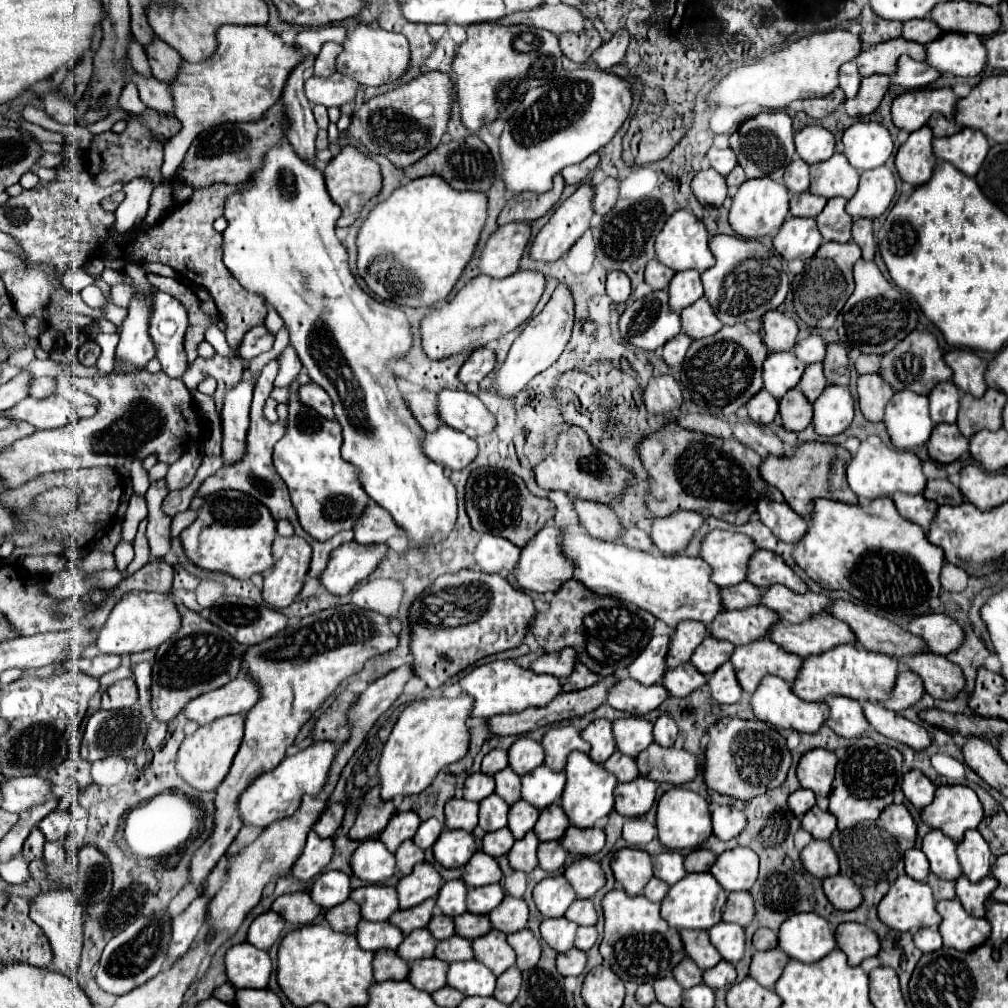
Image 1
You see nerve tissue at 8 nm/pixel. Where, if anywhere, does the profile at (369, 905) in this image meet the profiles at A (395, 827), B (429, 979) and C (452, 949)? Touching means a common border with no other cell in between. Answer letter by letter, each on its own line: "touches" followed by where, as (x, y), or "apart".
A: apart
B: apart
C: apart

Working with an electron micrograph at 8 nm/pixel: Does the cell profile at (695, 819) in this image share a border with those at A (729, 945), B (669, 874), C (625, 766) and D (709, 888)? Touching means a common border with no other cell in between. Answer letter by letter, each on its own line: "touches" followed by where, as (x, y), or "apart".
A: apart
B: touches (675, 849)
C: apart
D: apart

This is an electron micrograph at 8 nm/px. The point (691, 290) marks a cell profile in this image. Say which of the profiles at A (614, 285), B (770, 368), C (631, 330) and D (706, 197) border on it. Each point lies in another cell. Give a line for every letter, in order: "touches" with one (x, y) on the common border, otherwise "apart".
A: apart
B: apart
C: touches (669, 304)
D: apart

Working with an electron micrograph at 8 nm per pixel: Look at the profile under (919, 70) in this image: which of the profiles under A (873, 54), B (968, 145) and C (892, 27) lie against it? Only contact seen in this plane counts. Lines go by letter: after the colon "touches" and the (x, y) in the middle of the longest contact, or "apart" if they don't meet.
A: touches (907, 56)
B: apart
C: apart

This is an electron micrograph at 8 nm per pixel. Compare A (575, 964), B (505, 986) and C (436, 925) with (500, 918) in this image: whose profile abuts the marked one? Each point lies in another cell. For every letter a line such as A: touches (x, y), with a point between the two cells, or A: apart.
A: apart
B: apart
C: apart

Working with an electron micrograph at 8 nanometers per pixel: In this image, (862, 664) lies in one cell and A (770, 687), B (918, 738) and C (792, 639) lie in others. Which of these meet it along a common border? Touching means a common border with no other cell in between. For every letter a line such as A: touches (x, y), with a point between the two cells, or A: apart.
A: touches (803, 698)
B: touches (871, 700)
C: touches (829, 648)

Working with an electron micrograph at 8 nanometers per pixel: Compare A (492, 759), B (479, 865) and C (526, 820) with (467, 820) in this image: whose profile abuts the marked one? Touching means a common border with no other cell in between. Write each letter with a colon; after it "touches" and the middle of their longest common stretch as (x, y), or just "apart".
A: apart
B: apart
C: apart

